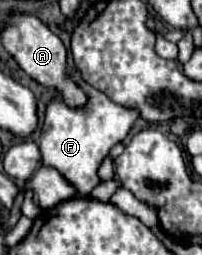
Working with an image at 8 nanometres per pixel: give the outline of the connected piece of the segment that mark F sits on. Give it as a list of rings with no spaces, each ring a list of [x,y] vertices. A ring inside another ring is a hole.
[[[75,74],[75,80],[87,90],[89,102],[81,110],[71,110],[59,98],[47,106],[41,140],[39,140],[39,148],[41,148],[41,156],[43,156],[41,166],[59,170],[63,174],[63,178],[79,190],[81,196],[89,196],[91,190],[97,184],[101,184],[97,170],[99,170],[103,158],[109,154],[109,150],[117,142],[121,142],[129,134],[133,122],[137,120],[137,112],[111,102],[103,92],[87,86],[79,74]]]

